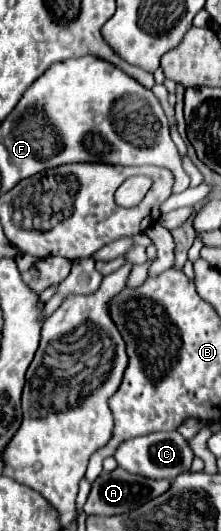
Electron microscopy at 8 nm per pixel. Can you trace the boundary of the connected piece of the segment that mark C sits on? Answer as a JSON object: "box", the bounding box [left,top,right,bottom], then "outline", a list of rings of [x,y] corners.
{"box":[115,432,193,480],"outline":[[[153,432],[153,434],[145,434],[145,436],[137,436],[133,440],[123,442],[117,452],[115,452],[115,460],[121,468],[133,472],[133,474],[141,474],[145,478],[167,478],[173,480],[175,476],[179,476],[181,472],[187,472],[191,468],[193,462],[193,450],[189,446],[189,442],[179,434],[179,432]]]}

